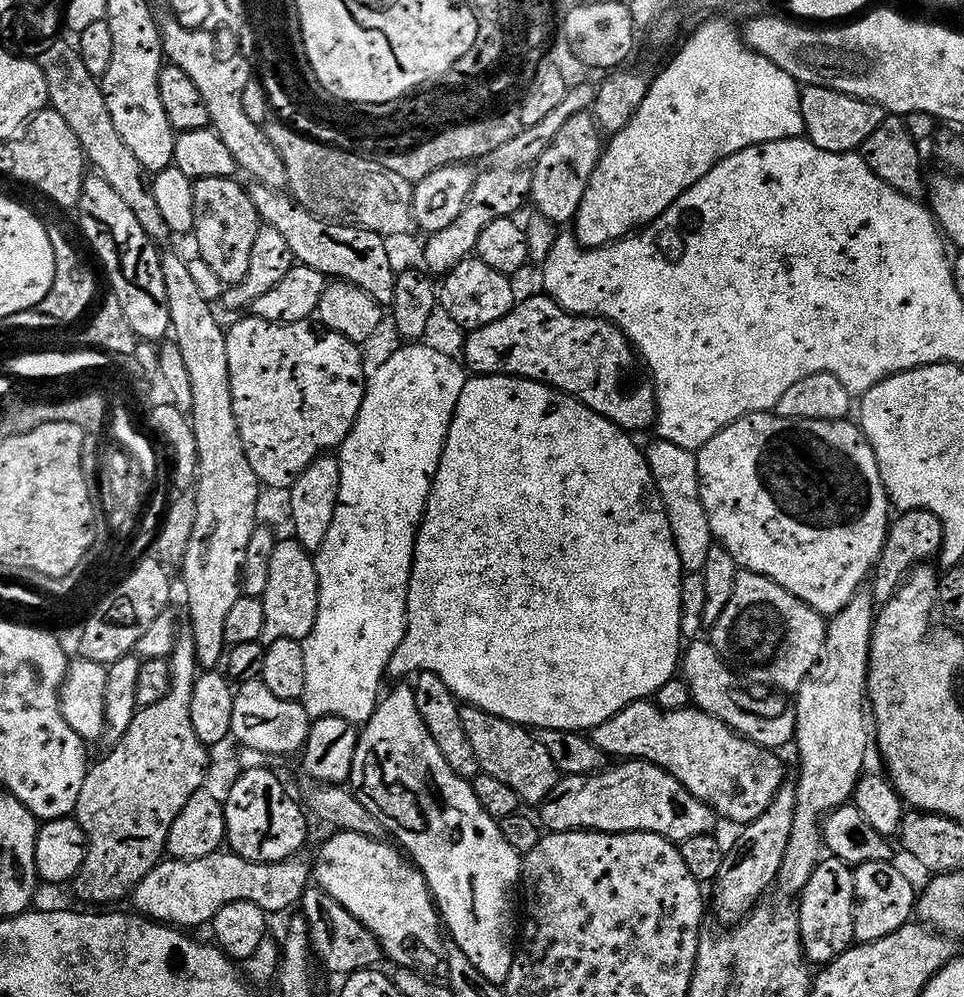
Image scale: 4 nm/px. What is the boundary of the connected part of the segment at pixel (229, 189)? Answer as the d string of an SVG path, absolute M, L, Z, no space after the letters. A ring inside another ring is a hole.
M206 178L193 183L196 201L194 237L198 256L205 260L225 286L235 286L246 278L250 270L250 254L262 227L260 212L252 196L236 178Z

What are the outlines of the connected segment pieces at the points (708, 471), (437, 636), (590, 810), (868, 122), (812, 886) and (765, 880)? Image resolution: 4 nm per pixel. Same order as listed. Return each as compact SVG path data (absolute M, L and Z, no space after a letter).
M751 412L749 416L735 420L717 436L710 438L710 442L706 442L699 449L696 461L700 471L700 493L706 506L706 514L710 518L712 535L736 559L741 569L757 572L760 576L769 576L774 582L778 582L778 586L790 590L790 594L806 602L825 618L837 616L856 597L856 593L865 587L866 581L873 575L880 555L884 553L884 543L888 540L890 501L888 492L884 489L884 479L872 443L855 423L848 420L791 420L772 412Z
M473 375L464 385L462 398L458 398L458 406L448 431L444 453L436 471L436 481L432 484L432 496L428 500L428 508L424 512L424 520L420 524L420 530L416 533L416 553L412 563L412 577L408 583L408 633L404 635L404 641L398 646L391 662L388 663L387 675L408 678L408 675L411 677L413 674L421 672L433 672L438 674L438 678L442 678L442 682L446 682L448 689L456 695L457 701L467 702L471 707L481 708L498 718L506 718L515 724L523 724L529 730L553 728L563 732L579 732L581 734L602 726L602 722L614 718L626 706L639 700L655 697L660 688L666 686L666 682L674 679L682 664L680 619L684 616L684 579L686 579L686 573L680 561L678 546L674 542L668 511L664 505L664 500L660 497L660 487L656 485L656 479L652 477L647 455L638 445L632 444L632 440L633 437L618 427L613 420L607 420L594 409L587 408L576 397L569 396L568 393L561 392L560 389L554 388L550 384L539 380L525 380L522 376Z
M632 758L627 762L620 762L617 764L620 764L617 768L608 766L601 771L591 773L587 776L564 776L563 778L557 779L554 790L538 808L538 816L542 821L543 827L547 829L549 833L579 832L581 830L586 832L653 832L659 836L665 836L665 838L673 842L683 842L695 836L707 836L713 831L712 827L715 826L717 820L713 809L709 808L704 801L694 796L690 790L686 790L686 786L682 786L678 780L673 778L671 772L667 772L664 768L658 767L657 764L653 764L650 760L642 760L639 758Z
M822 86L805 87L800 93L800 105L807 139L827 152L856 152L863 149L866 138L870 138L870 134L874 134L874 130L878 130L886 118L886 113L879 104Z
M821 859L810 882L799 893L800 933L804 952L813 965L827 966L853 947L856 926L856 874L853 865L840 860Z
M786 782L778 790L771 806L753 824L747 825L733 852L724 857L720 874L714 881L716 893L711 893L710 908L716 911L721 925L731 926L745 920L752 909L761 903L764 891L780 879L782 862L786 858L786 846L790 846L790 834L794 830L794 814L798 790L795 783Z

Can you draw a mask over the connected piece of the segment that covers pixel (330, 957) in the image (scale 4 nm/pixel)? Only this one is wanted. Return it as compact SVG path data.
M310 886L304 892L302 915L308 924L308 937L312 940L312 951L324 959L324 964L340 978L347 978L362 968L372 968L382 960L380 942L372 931L364 925L350 910L346 910L338 901L319 886Z

